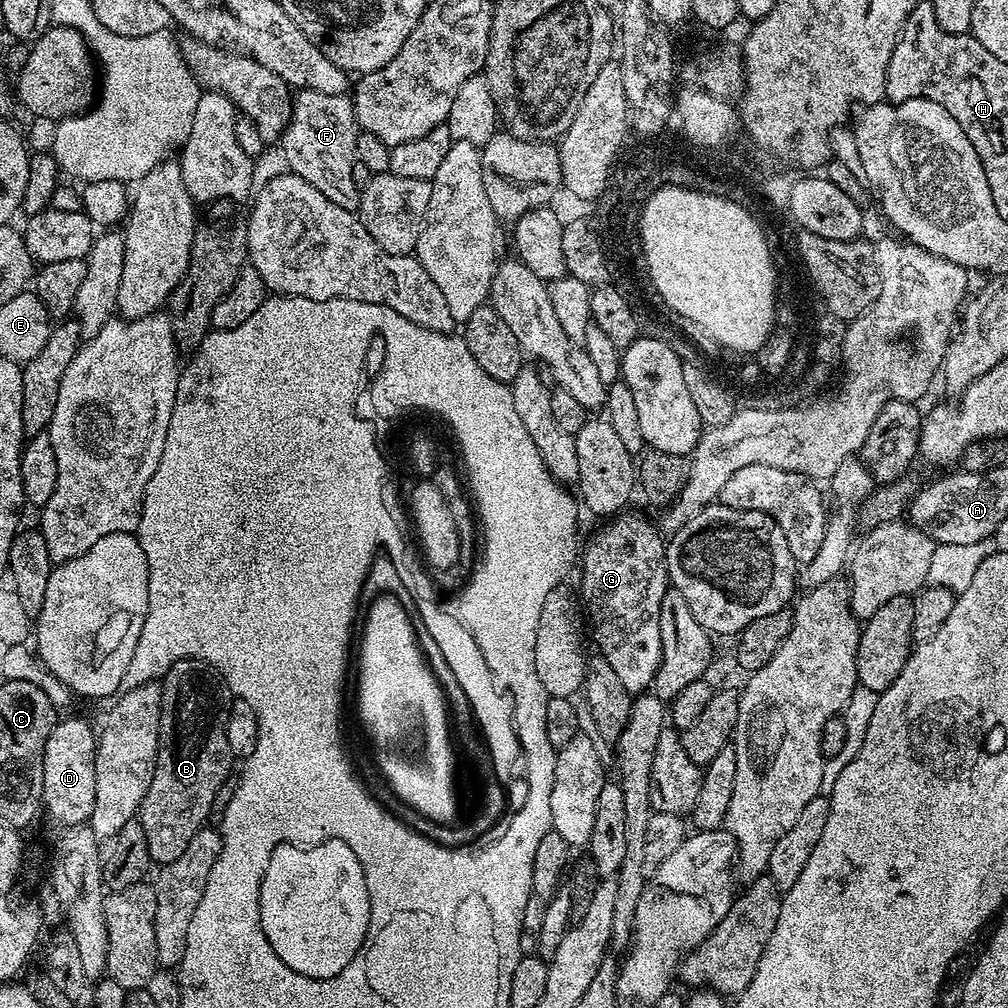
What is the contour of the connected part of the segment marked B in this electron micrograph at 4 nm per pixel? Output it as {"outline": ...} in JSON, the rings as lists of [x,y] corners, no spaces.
{"outline":[[[190,659],[174,662],[174,666],[170,666],[162,678],[158,758],[154,778],[150,778],[150,790],[146,790],[138,813],[142,834],[146,834],[146,846],[150,846],[150,858],[156,866],[169,864],[174,862],[174,858],[179,858],[182,850],[186,850],[186,842],[190,842],[190,838],[194,838],[194,834],[198,834],[198,830],[209,823],[208,815],[216,804],[216,795],[227,782],[228,771],[234,763],[232,751],[226,742],[228,704],[216,700],[217,681],[208,680],[207,675],[209,673],[202,667],[201,661]]]}

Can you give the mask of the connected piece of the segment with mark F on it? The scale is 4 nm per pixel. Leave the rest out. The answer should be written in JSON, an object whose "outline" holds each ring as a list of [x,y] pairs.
{"outline":[[[300,90],[295,93],[294,107],[292,110],[292,123],[284,129],[282,145],[284,144],[284,160],[287,171],[296,176],[306,178],[310,186],[322,190],[334,206],[342,206],[346,210],[356,212],[360,207],[361,185],[354,182],[353,167],[356,158],[356,134],[358,125],[356,123],[356,109],[353,101],[347,95],[322,94],[321,92],[310,92]]]}

